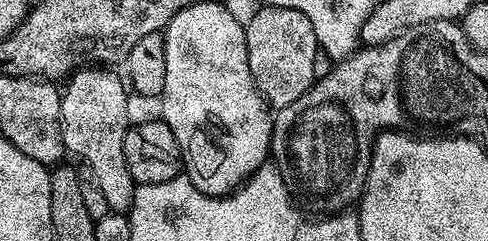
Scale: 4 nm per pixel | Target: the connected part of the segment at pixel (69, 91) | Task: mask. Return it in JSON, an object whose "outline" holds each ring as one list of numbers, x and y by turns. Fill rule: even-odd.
{"outline":[[82,67,76,70,68,78,69,86,64,86,61,94,61,134,66,150,82,157,85,160,84,168,93,172,95,183,99,183,103,196,107,198,109,212,128,214,138,184,131,171,127,171,127,155,123,155,123,139,131,118,130,94,126,82,122,78,121,81,105,67]]}

